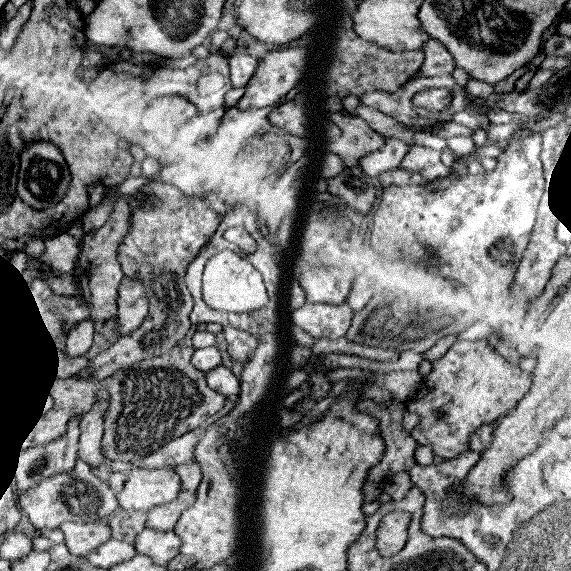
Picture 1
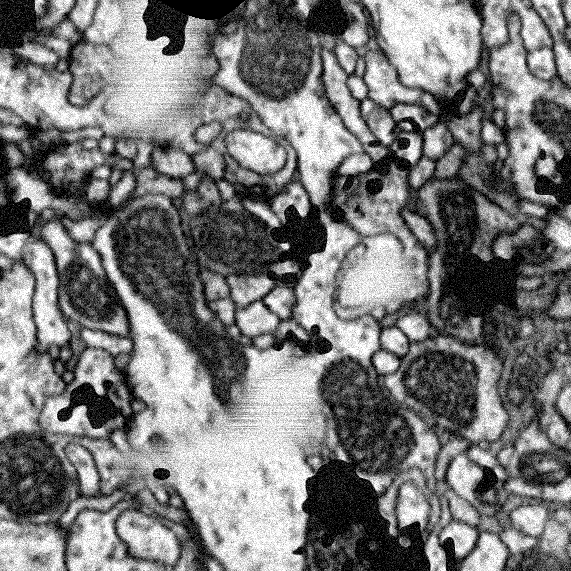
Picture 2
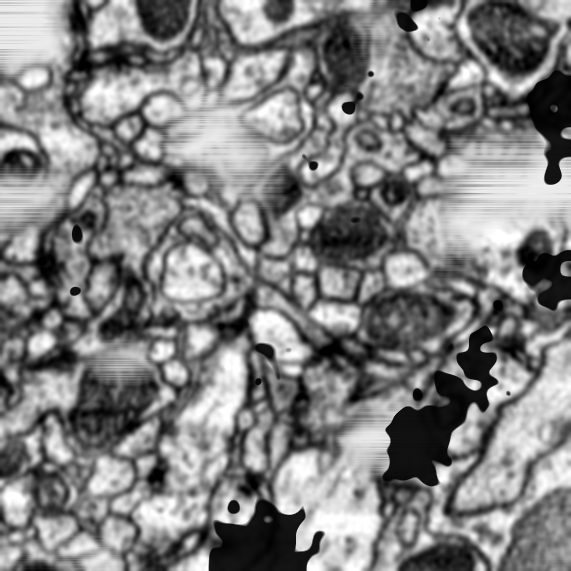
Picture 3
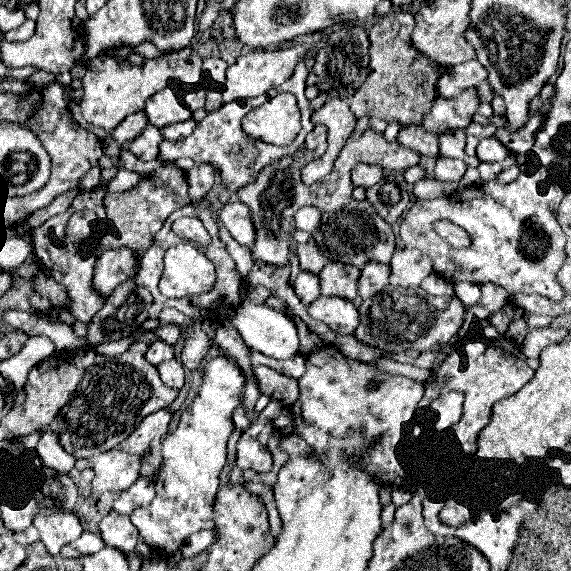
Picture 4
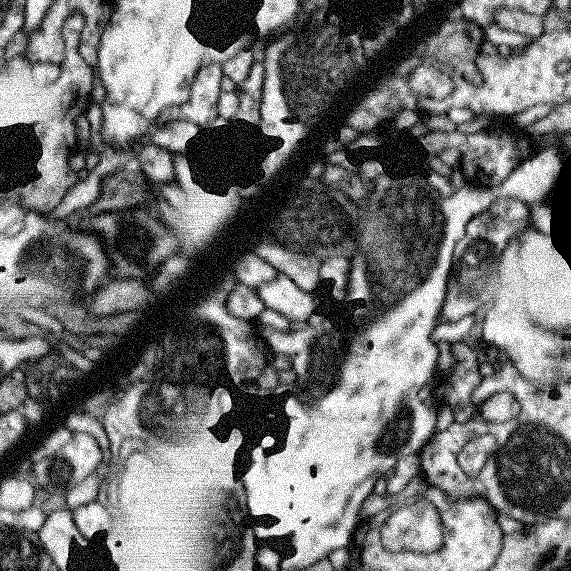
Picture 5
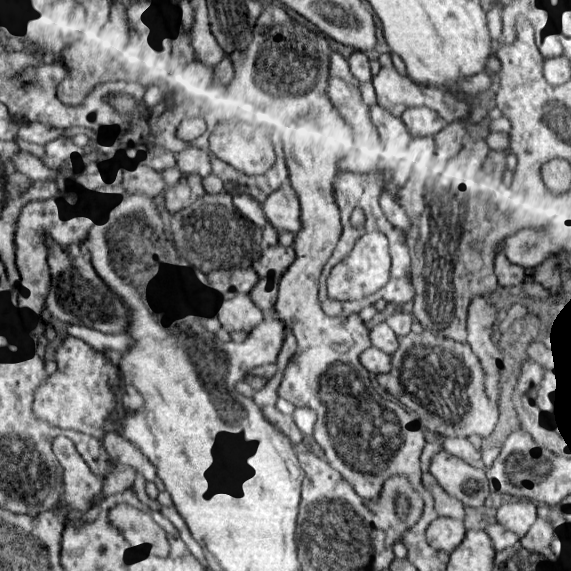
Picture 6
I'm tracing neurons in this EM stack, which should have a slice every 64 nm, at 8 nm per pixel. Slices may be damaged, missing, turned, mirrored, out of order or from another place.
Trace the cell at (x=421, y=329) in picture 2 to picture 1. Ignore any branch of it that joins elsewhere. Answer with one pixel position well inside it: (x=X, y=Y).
(x=203, y=339)

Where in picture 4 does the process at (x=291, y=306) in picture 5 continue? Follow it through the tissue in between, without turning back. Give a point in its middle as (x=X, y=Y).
(x=342, y=316)

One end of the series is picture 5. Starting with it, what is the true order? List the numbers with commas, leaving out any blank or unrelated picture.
5, 2, 6, 1, 3, 4

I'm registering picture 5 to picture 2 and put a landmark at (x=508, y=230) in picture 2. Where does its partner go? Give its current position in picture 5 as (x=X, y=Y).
(x=75, y=243)

